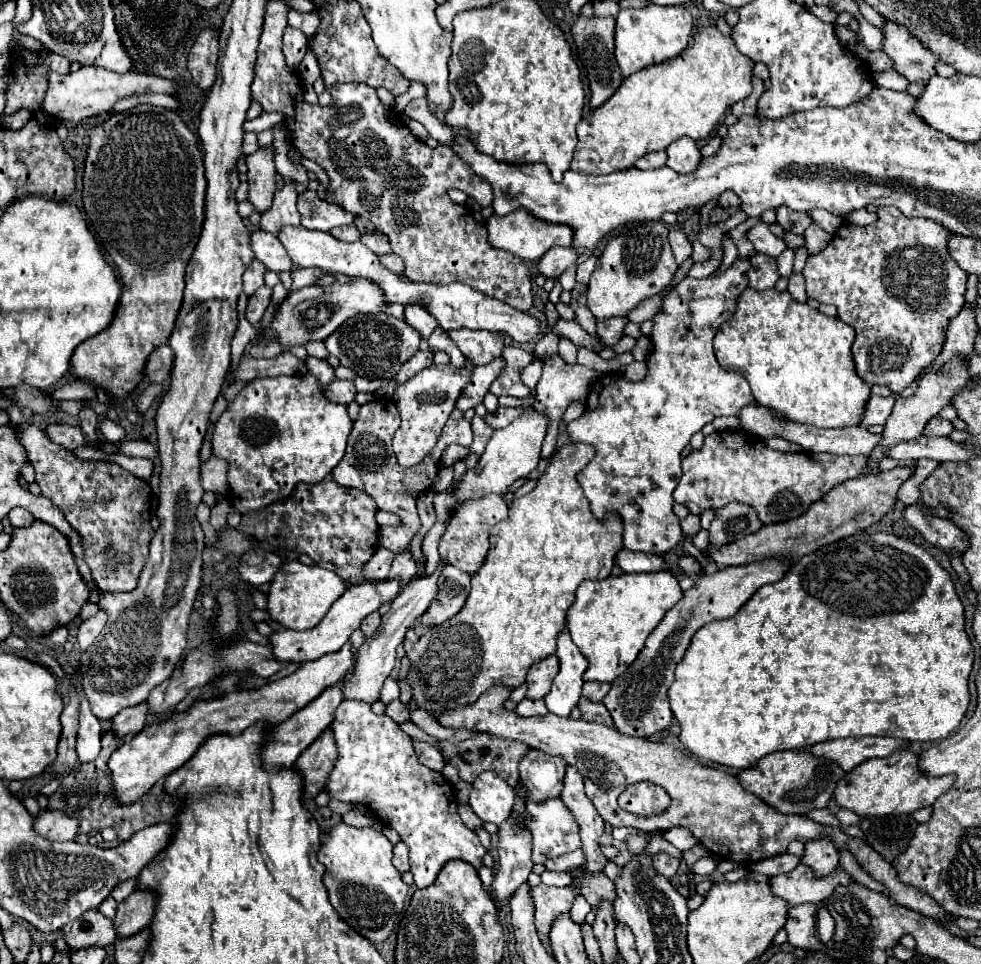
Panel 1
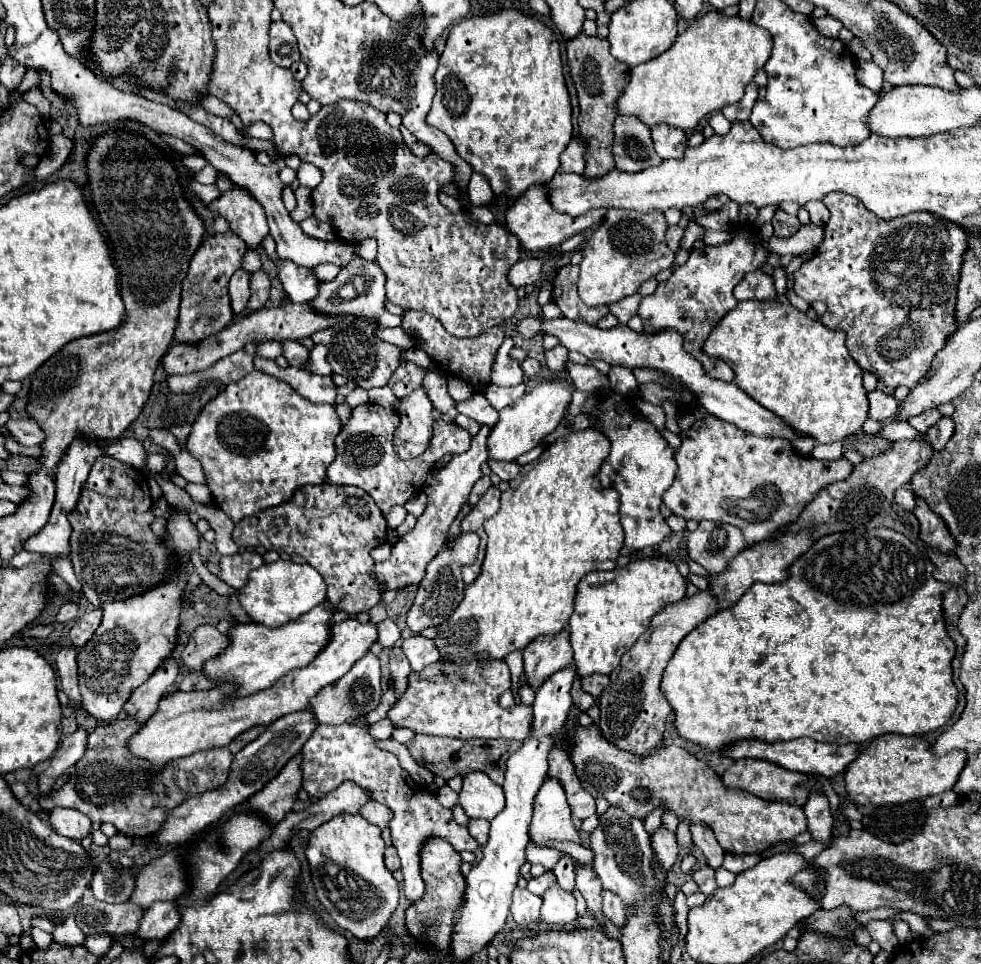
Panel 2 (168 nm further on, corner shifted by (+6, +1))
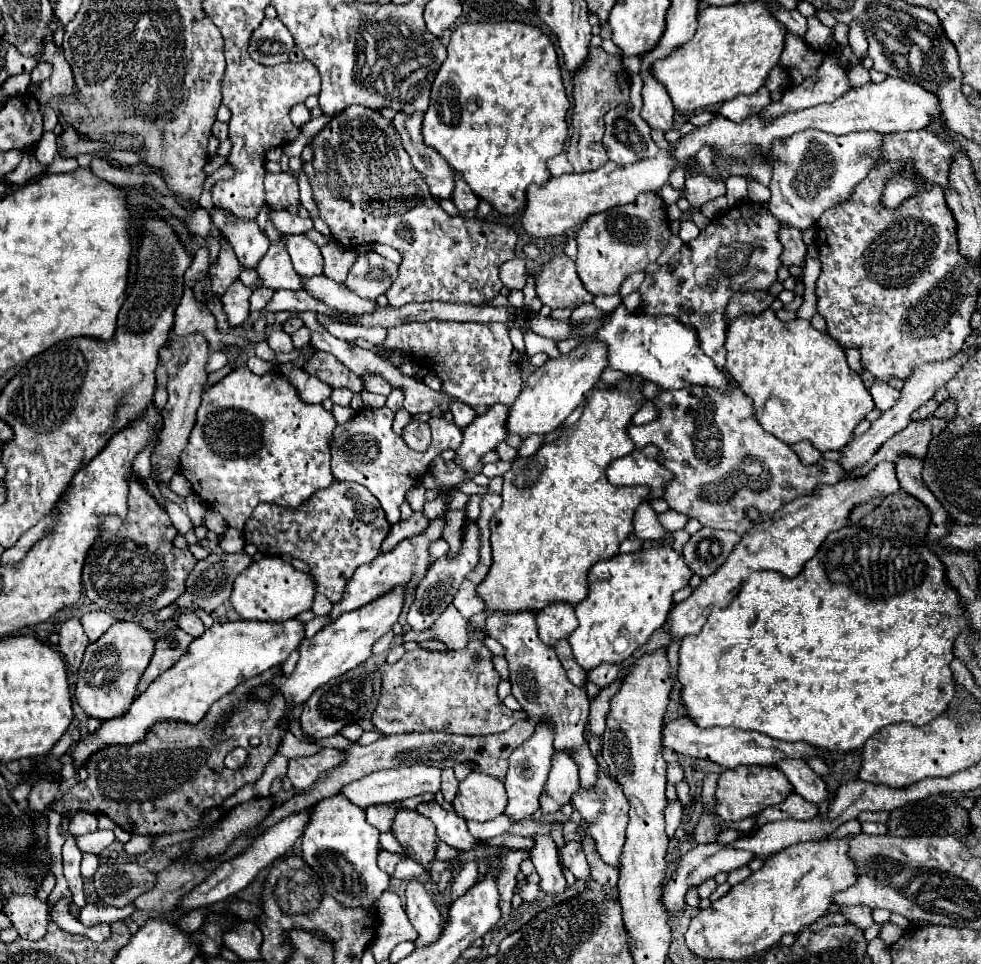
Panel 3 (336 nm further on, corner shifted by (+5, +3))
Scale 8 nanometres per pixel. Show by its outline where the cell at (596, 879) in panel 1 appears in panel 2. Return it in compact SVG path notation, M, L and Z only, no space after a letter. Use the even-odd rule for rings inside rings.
M528 846L526 848L526 860L530 864L542 864L548 870L552 870L562 856L566 854L556 848L548 848L548 846Z

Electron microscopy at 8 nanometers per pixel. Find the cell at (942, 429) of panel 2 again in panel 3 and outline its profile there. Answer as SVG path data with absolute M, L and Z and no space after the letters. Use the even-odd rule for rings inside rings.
M947 398L945 402L941 402L939 408L935 410L935 416L937 416L937 418L951 420L951 418L955 416L955 400L953 400L953 398Z

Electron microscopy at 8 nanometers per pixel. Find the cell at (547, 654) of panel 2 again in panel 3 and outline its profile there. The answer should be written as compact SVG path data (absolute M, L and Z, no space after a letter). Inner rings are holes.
M553 602L537 612L539 638L547 646L555 646L557 640L567 638L577 628L577 618L573 612L573 604Z

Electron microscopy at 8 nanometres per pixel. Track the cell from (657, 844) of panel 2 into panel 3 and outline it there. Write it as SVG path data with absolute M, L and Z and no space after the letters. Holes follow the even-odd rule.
M679 800L669 802L665 808L665 822L667 822L667 836L673 838L679 822L681 822L681 812L683 812L683 804Z

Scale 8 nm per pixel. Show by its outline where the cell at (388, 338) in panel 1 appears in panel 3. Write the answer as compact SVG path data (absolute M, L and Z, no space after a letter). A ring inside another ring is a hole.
M365 376L363 382L365 382L365 390L381 394L381 396L389 396L393 390L391 384L387 384L387 380L383 380L381 376Z

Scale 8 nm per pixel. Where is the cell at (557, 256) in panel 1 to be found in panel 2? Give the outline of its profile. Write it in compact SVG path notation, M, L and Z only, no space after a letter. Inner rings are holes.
M526 258L516 262L510 268L510 282L514 282L514 286L528 286L528 284L536 284L542 278L542 258Z

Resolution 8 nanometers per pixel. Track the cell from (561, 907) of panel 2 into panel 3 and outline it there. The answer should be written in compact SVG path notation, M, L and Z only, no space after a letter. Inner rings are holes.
M549 834L535 836L535 846L531 848L531 862L541 876L541 890L551 896L563 894L565 878L559 864L559 852Z

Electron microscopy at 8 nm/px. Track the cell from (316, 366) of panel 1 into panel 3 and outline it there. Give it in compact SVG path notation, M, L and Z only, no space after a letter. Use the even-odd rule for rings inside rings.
M273 328L269 334L267 334L267 344L273 352L291 352L293 350L293 342L291 342L291 336L287 336L281 328Z

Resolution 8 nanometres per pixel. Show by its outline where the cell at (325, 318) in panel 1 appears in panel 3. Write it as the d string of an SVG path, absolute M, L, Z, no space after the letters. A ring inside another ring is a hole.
M371 252L357 256L357 262L353 264L345 284L359 296L375 300L391 286L391 278L397 278L397 266L381 254Z

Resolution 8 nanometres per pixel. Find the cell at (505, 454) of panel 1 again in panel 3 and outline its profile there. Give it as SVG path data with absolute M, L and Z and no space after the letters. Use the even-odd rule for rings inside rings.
M599 340L581 342L571 354L549 358L527 378L521 394L509 410L507 430L519 436L553 432L589 396L607 366L607 346L603 342L599 344Z

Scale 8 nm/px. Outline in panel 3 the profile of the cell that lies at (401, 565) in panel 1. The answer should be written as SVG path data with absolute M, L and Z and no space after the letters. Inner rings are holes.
M455 489L448 494L441 494L437 496L433 502L427 502L425 504L425 512L427 516L431 516L431 520L443 516L447 510L460 510L464 508L469 501L469 496L463 492Z

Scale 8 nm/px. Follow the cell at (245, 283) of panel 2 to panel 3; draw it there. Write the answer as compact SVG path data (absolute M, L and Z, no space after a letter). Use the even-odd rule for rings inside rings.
M235 280L225 290L225 294L221 296L221 302L223 302L223 310L225 310L229 326L241 326L247 320L249 296L251 296L251 288L243 286L239 280Z

